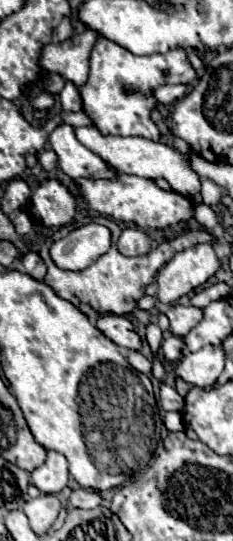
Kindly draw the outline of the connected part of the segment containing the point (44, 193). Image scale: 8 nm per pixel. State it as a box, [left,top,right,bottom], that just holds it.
[30,181,76,227]

